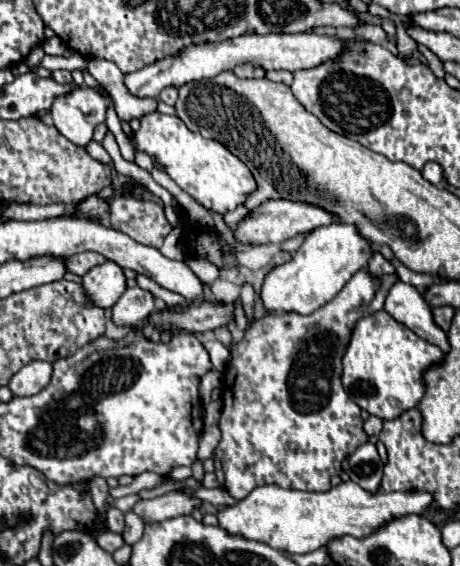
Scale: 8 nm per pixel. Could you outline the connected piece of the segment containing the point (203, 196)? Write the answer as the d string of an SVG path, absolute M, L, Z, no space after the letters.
M150 112L140 118L140 128L132 130L128 140L134 150L146 152L150 158L154 158L154 162L158 162L158 168L162 168L198 204L206 206L212 212L224 214L228 210L234 210L236 206L244 204L246 196L256 188L254 178L242 160L238 160L216 140L206 140L198 132L188 130L178 116Z

